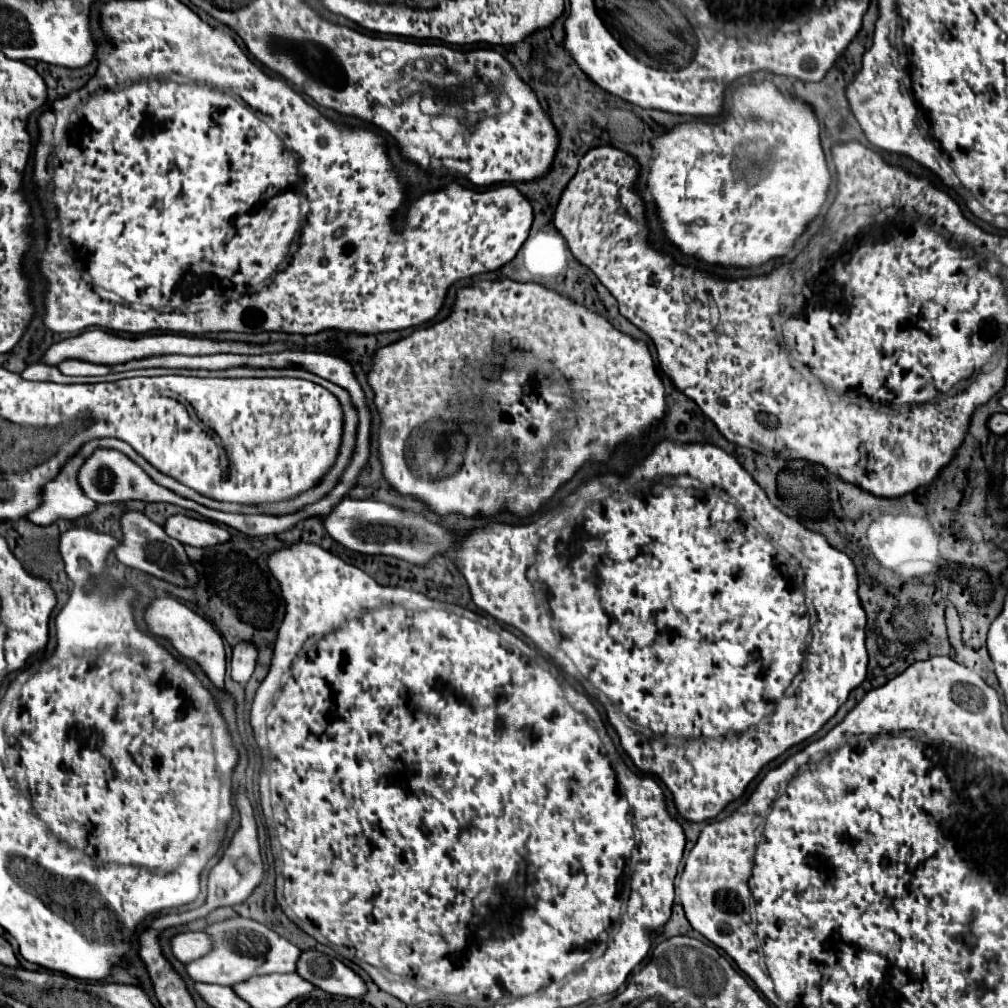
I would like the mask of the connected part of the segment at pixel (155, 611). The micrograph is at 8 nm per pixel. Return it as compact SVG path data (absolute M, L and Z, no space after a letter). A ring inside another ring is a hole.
M161 597L155 599L145 613L145 621L149 625L149 633L157 637L165 637L173 643L173 647L187 659L195 659L207 677L221 689L225 677L225 643L219 631L199 613L191 611L187 605L179 603L175 597Z

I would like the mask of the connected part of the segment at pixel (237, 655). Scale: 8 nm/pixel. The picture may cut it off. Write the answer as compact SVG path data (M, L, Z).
M239 643L233 647L233 657L231 657L231 677L239 683L247 683L249 677L255 671L257 665L257 653L259 647L255 643Z

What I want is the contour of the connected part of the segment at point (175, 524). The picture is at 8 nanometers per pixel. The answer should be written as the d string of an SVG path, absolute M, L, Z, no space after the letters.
M173 515L171 519L167 519L163 529L169 537L191 547L215 547L215 543L227 543L227 539L231 539L231 533L225 527L191 519L187 515Z

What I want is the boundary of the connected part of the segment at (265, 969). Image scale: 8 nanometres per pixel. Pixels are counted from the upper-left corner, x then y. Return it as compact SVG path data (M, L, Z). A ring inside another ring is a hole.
M227 919L215 925L209 925L205 929L213 937L213 949L207 957L201 957L187 965L187 973L193 981L201 983L217 983L217 985L229 985L243 983L255 975L271 975L271 973L295 973L297 971L297 959L301 955L301 949L289 943L287 939L279 937L275 931L265 927L263 923L257 923L253 919Z

